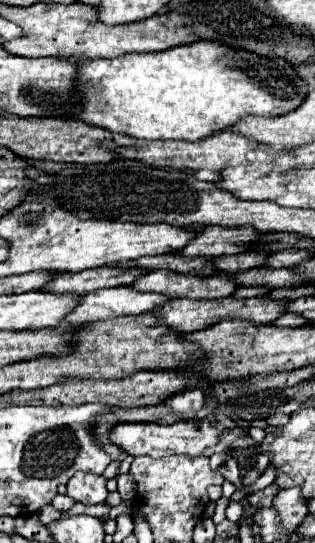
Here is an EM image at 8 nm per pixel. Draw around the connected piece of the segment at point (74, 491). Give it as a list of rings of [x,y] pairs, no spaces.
[[[76,473],[68,481],[66,495],[72,497],[76,503],[84,503],[84,505],[104,503],[108,497],[106,479],[102,475],[94,475],[94,473]]]

